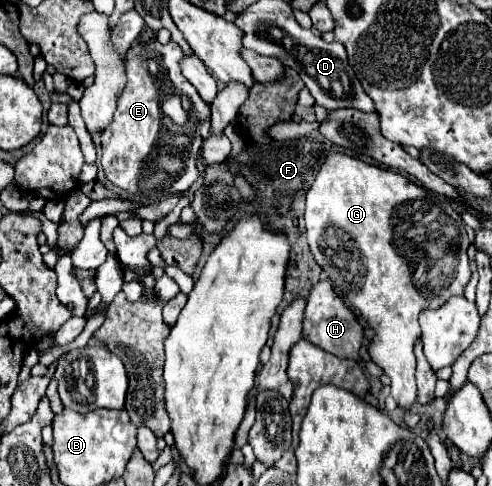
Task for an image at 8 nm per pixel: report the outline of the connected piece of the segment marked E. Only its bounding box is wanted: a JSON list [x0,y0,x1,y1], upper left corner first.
[102,39,212,201]

